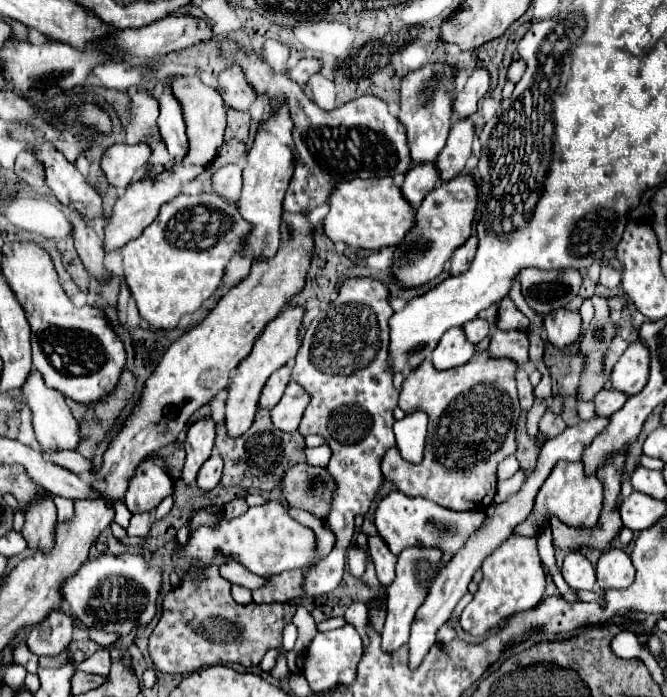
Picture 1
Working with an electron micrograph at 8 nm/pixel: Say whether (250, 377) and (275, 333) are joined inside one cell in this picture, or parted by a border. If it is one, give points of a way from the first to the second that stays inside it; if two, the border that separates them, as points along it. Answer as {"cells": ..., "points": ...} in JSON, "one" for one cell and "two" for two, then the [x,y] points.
{"cells":"one","points":[[263,356]]}

